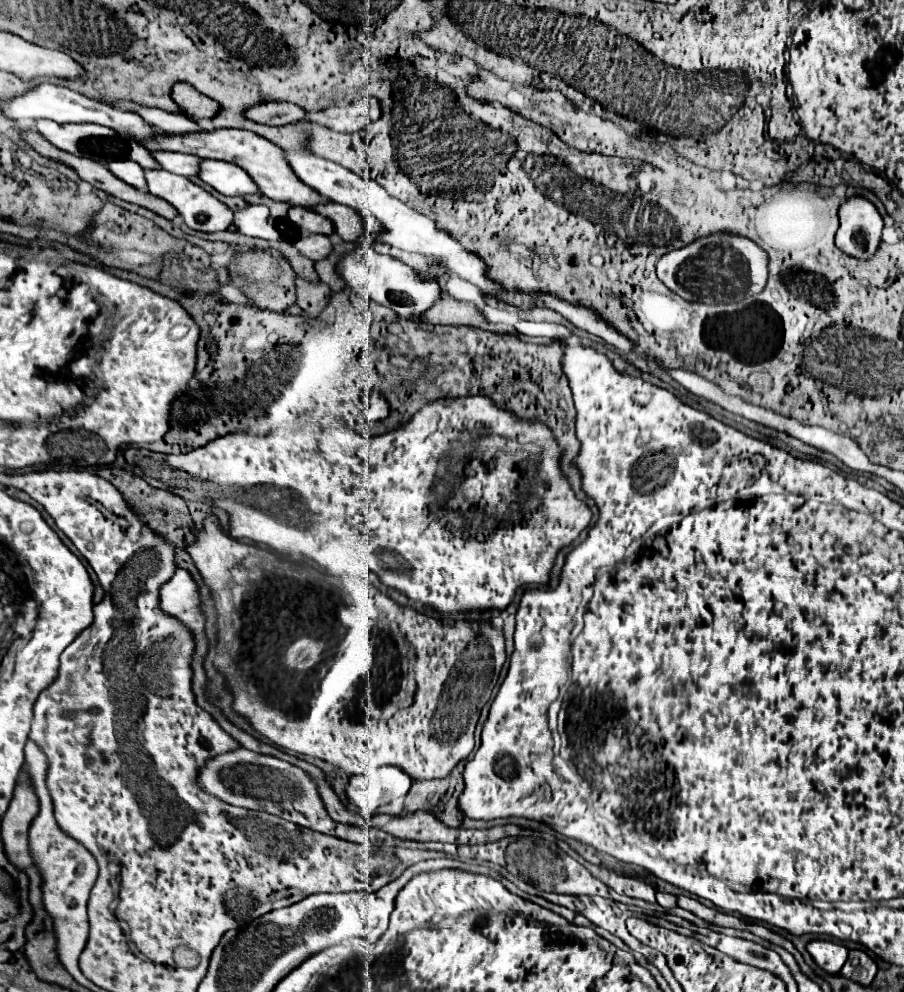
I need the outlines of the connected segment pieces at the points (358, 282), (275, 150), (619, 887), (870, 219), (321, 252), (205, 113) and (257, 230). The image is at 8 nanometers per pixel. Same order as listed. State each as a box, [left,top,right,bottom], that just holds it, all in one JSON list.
[[336,240,440,318],[138,130,328,206],[584,862,656,904],[836,198,884,260],[296,234,332,260],[172,82,220,122],[234,206,282,240]]

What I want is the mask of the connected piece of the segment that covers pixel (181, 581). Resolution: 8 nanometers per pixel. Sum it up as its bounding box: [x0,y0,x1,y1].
[160,568,208,658]

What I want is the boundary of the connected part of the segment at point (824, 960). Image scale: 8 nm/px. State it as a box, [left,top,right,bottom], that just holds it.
[806,940,848,974]

